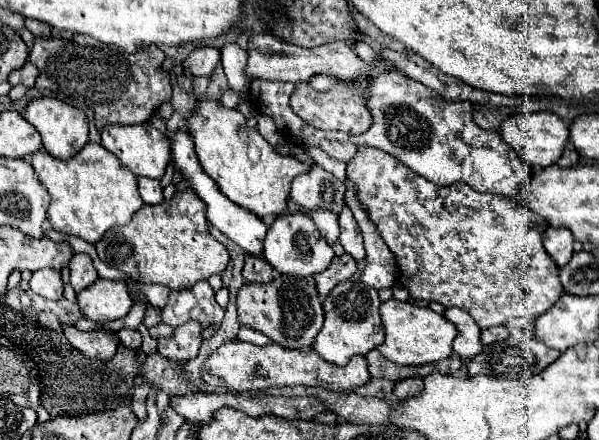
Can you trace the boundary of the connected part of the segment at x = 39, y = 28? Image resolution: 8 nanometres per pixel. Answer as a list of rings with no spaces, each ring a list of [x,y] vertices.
[[[26,18],[26,28],[34,34],[34,36],[42,36],[42,38],[50,38],[50,26],[44,24],[44,22],[38,22],[38,20],[32,20],[32,18]]]

